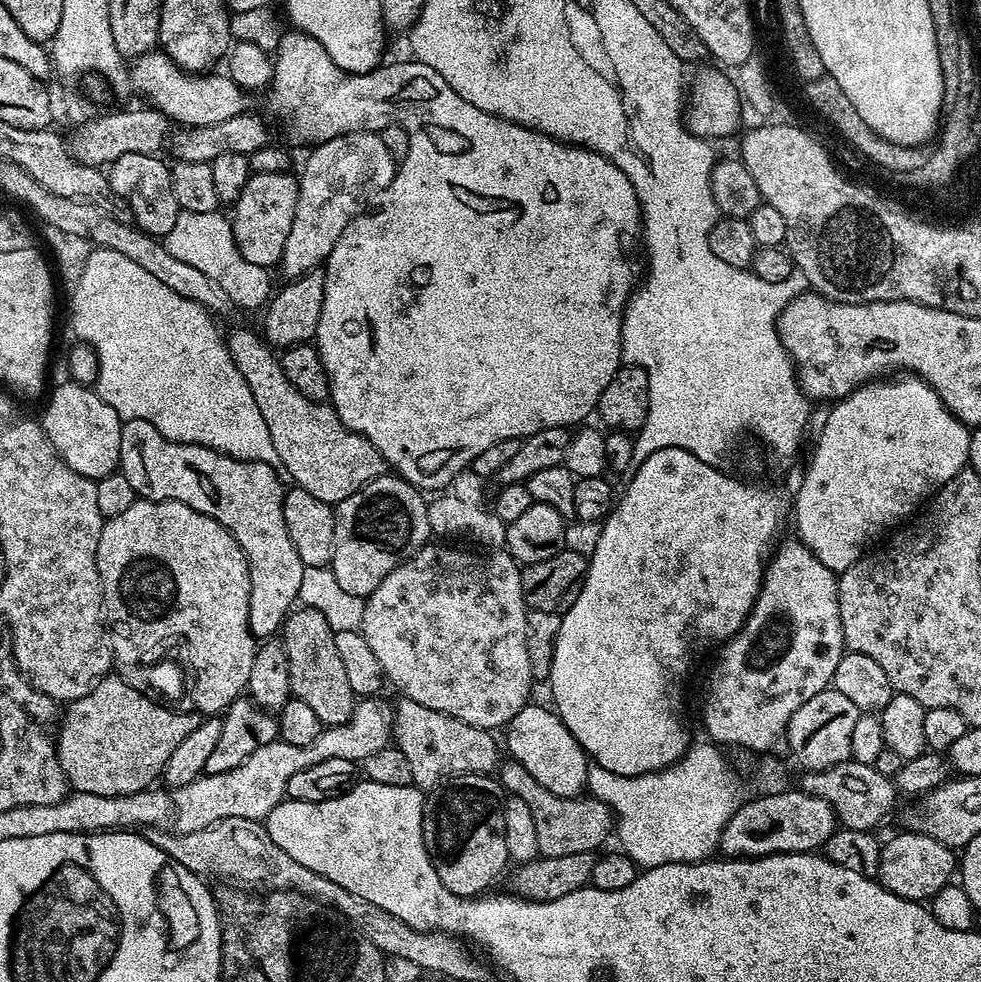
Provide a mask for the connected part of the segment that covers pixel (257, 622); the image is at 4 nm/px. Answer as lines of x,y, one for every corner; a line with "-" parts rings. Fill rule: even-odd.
126,420
120,429
119,471
134,486
139,499
182,502
190,510
198,510
198,514
206,514
226,526
238,546
242,546
250,570
248,631
257,638
275,637
272,635
281,631
284,619
299,601
305,568
298,550
294,550
294,542
290,542
290,530
286,530
286,484
281,473
269,464
235,460
213,448
168,440
150,422

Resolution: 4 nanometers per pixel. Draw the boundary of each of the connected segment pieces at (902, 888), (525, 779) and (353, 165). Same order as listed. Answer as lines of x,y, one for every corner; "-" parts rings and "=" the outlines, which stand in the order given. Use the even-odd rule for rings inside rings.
907,831
883,841
875,879
886,890
898,894
898,898
928,902
938,894
938,890
942,890
942,886
953,883
954,873
958,868
958,856
953,849
930,838
925,832
=
508,758
505,761
505,764
503,761
499,765
498,779
505,793
522,798
522,802
526,802
534,818
534,830
538,833
540,856
562,858
566,854
596,852
605,847
604,839
608,835
611,837
614,832
614,813
611,808
593,798
550,794
546,786
541,786
535,778
530,778
530,770
526,770
514,759
=
352,130
341,136
329,135
308,156
304,169
298,172
300,193
294,210
294,222
290,222
290,234
286,234
286,246
282,246
282,254
278,265
279,271
285,272
285,277
295,278
305,276
308,272
319,269
327,260
330,250
334,250
334,242
346,230
346,226
355,216
359,216
362,209
369,203
368,195
379,194
388,188
396,176
397,161
392,159
390,150
382,146
382,138
372,130

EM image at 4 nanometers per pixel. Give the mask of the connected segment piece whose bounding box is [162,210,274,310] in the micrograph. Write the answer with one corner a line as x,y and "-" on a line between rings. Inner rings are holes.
191,210
181,211
178,222
170,230
170,234
162,237
162,243
174,258
202,270
202,274
214,278
226,294
230,294
232,304
237,308
263,309
273,295
272,280
269,269
258,266
254,262
246,262
236,245
232,233
232,222
223,211
200,214

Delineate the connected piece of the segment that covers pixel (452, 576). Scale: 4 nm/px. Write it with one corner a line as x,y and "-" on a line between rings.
429,542
423,548
418,549
409,560
404,560
382,582
378,582
378,590
374,590
364,601
362,610
362,622
359,628
370,642
370,650
378,658
378,663
384,671
384,679
389,685
400,691
401,697
418,702
430,710
438,710
447,716
458,718
475,728
486,728
489,730
503,729
522,710
524,705
529,703
534,687
534,681
530,674
530,654
526,654
526,622
530,611
524,602
522,594
522,582
520,581
521,565
513,560
504,550
492,550
489,556
479,556
476,552
463,552
460,548
447,548
444,544

